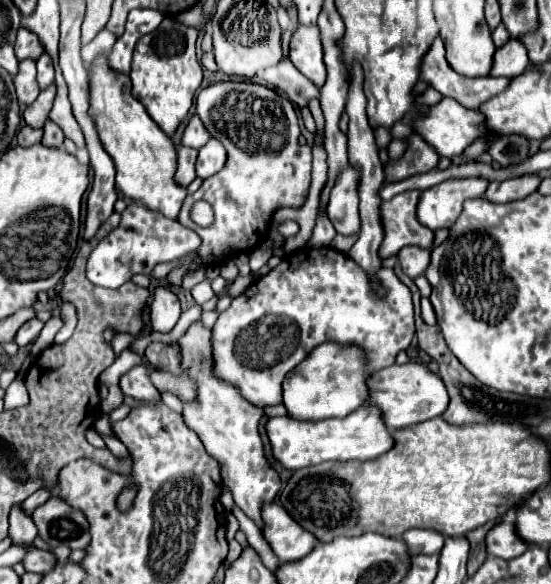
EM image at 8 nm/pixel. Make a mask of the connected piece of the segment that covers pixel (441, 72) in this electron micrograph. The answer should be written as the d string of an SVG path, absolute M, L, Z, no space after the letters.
M440 36L434 38L420 62L420 78L442 96L460 100L466 108L478 108L482 102L504 92L512 82L512 78L464 78L456 74L444 58L444 44Z

